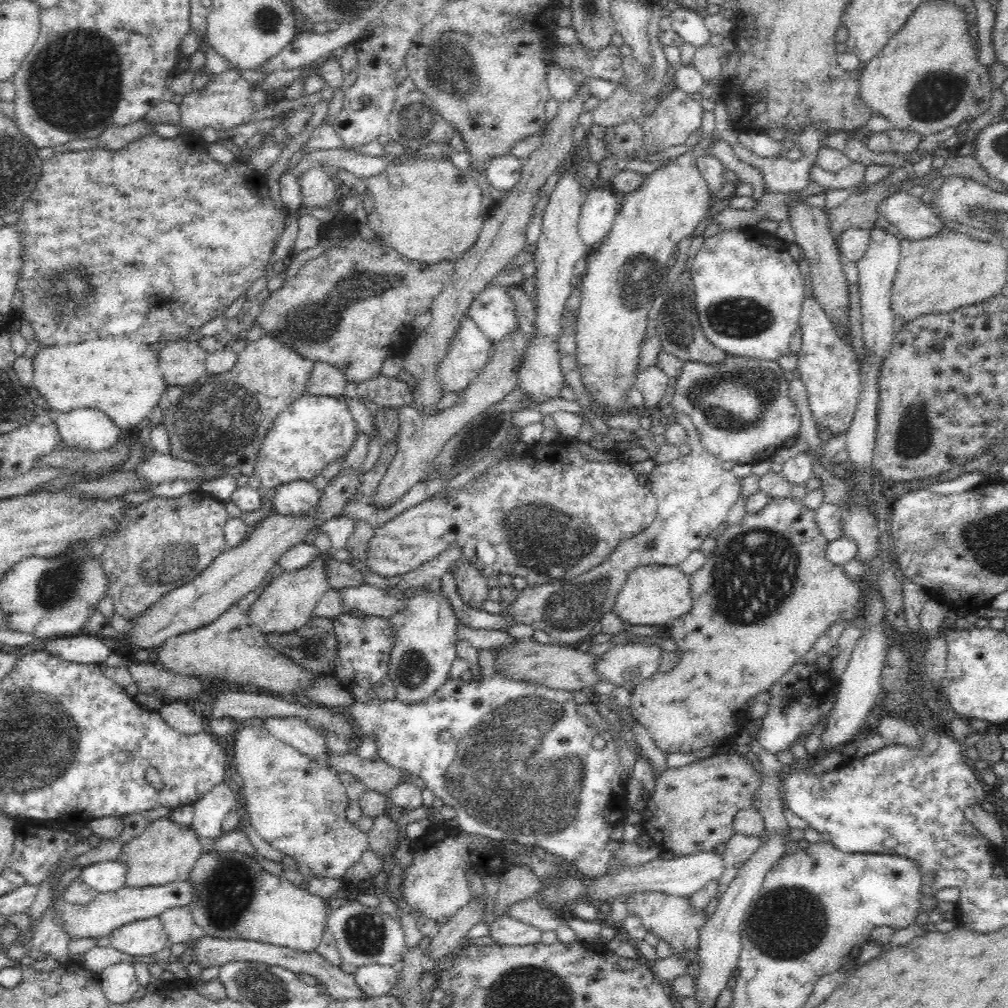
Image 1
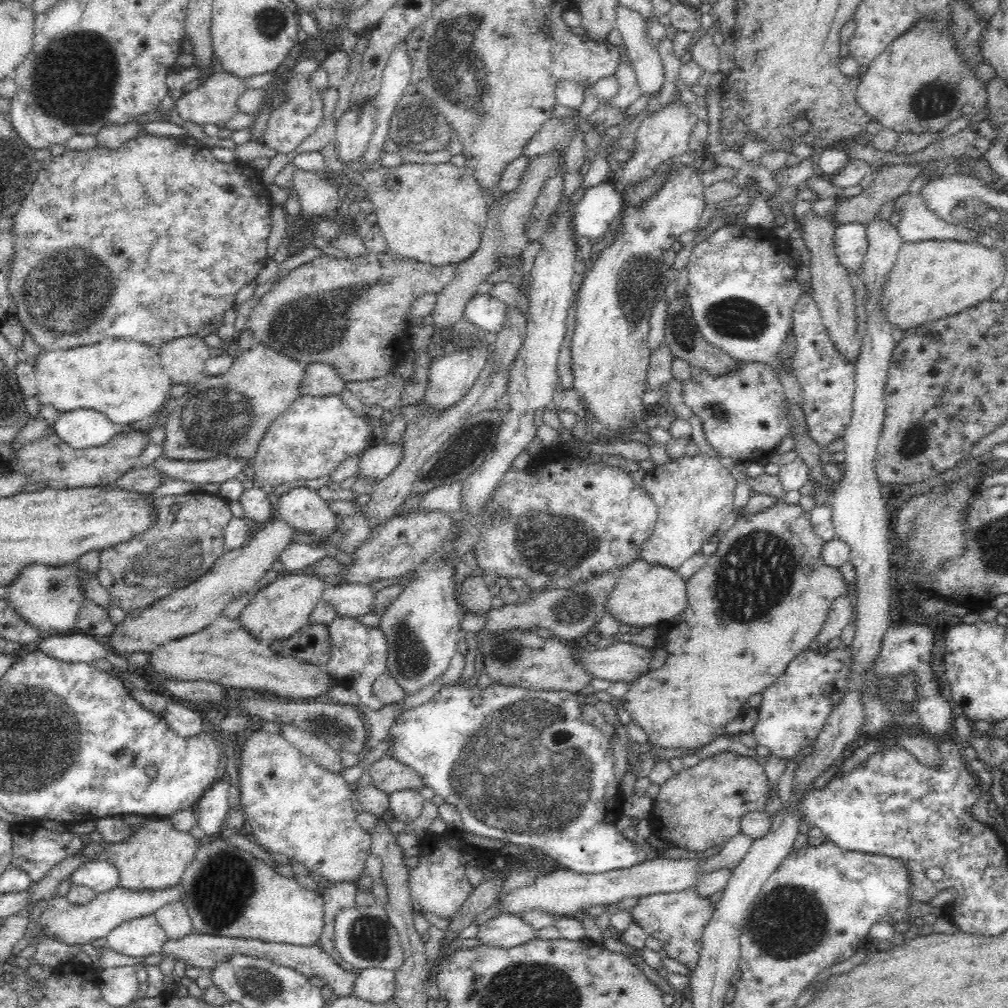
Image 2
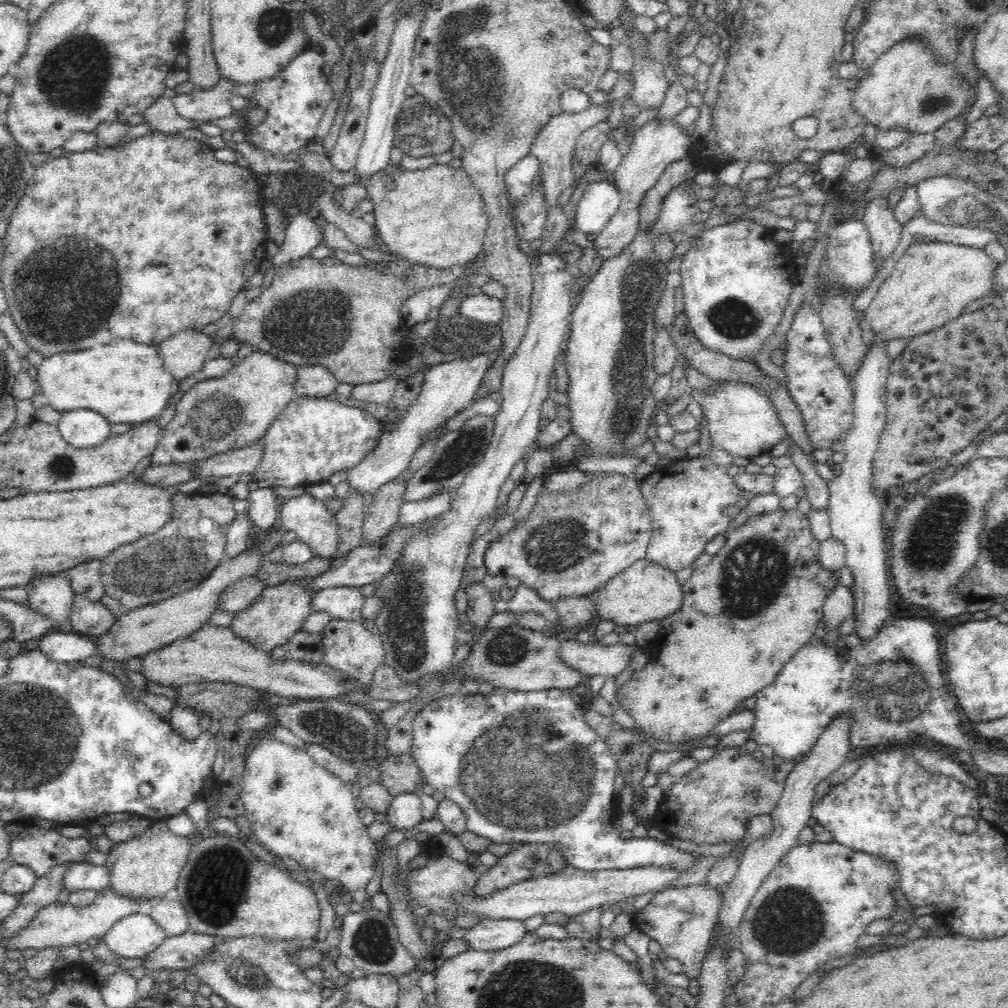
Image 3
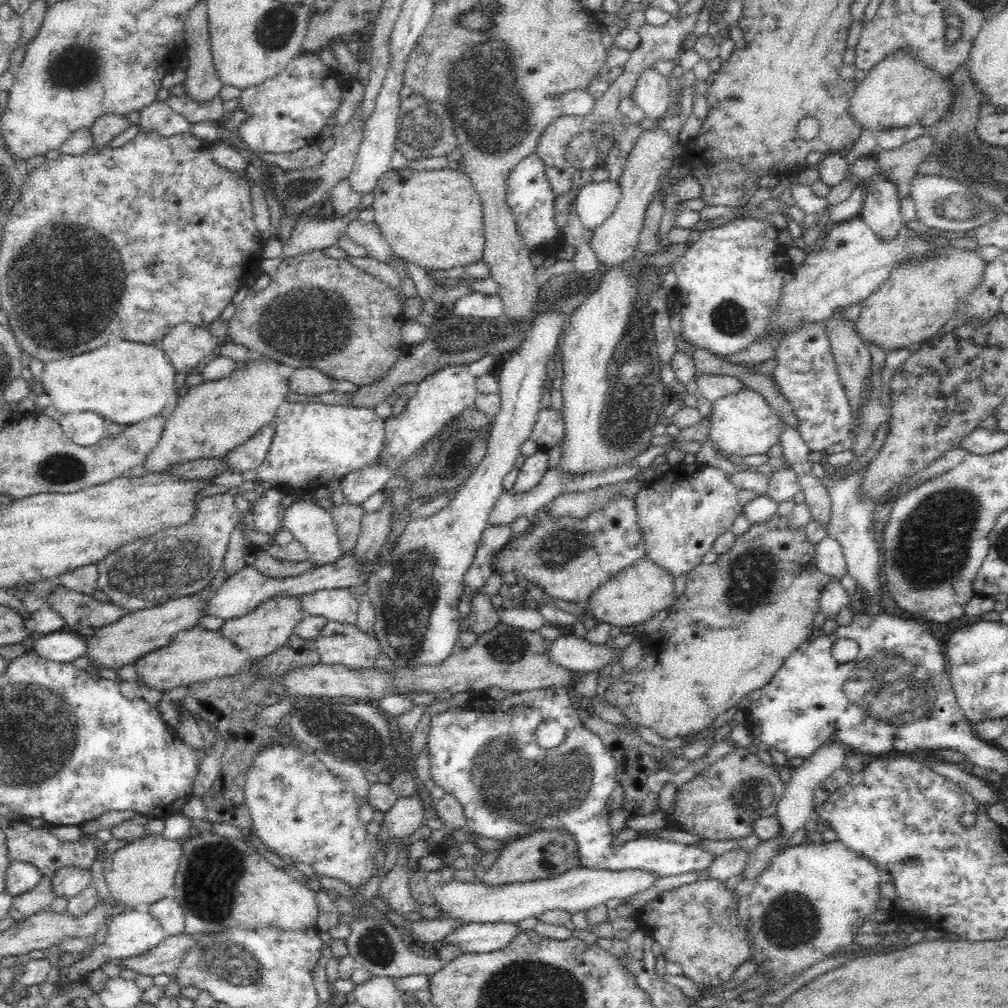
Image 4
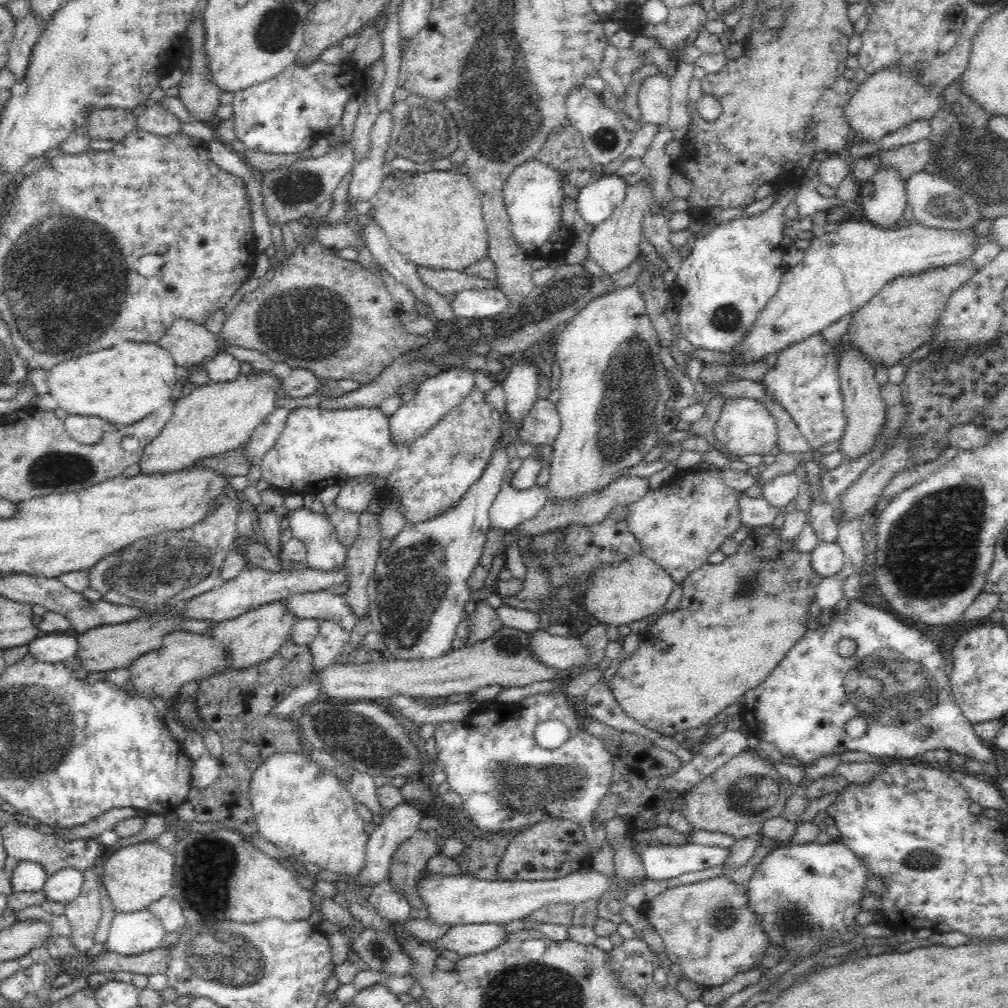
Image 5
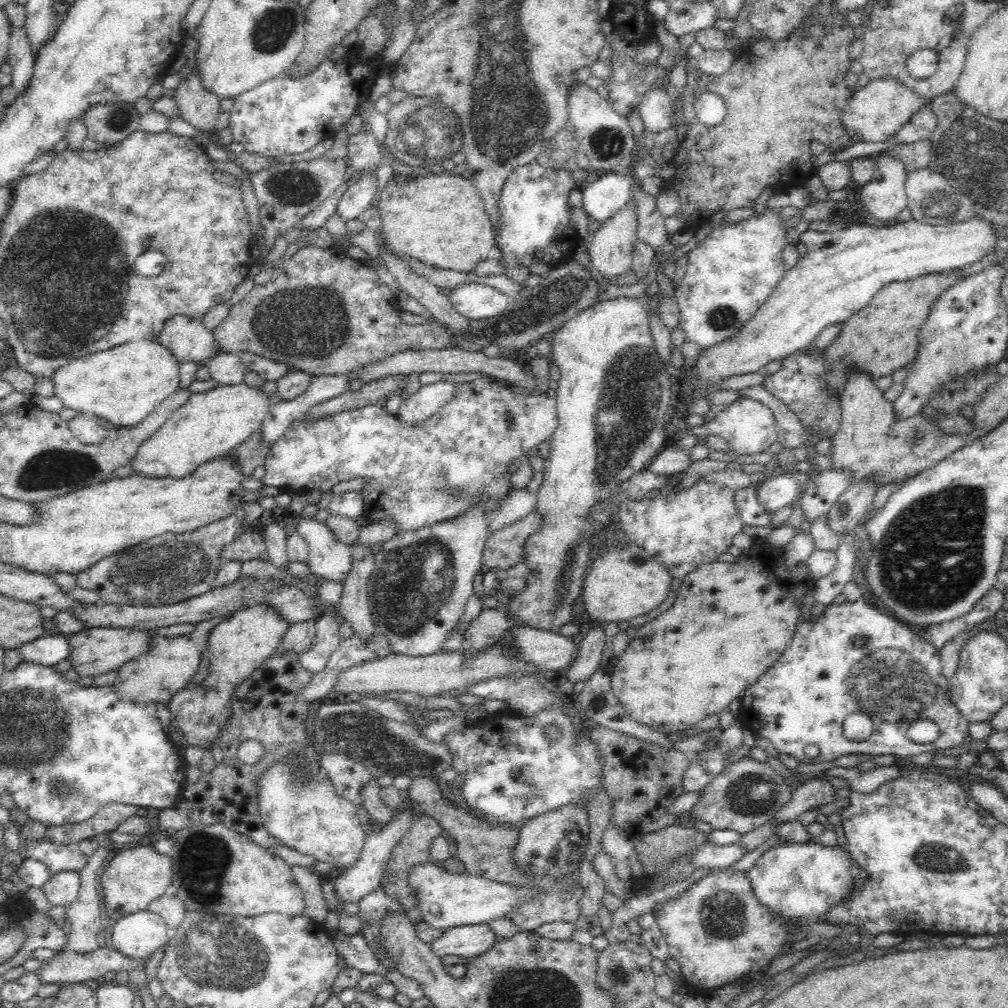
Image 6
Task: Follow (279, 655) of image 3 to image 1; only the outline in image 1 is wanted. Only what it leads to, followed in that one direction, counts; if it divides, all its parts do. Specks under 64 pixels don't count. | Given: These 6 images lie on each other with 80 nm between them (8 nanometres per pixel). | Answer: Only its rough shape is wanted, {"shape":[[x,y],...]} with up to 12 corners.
{"shape":[[314,615],[268,644],[314,674],[338,662],[333,619]]}

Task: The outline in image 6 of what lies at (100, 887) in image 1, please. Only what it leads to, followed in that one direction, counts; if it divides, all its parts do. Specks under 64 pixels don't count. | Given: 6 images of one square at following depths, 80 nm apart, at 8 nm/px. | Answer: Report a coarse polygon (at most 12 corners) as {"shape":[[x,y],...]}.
{"shape":[[79,871],[51,875],[41,890],[52,907],[68,907],[80,888]]}

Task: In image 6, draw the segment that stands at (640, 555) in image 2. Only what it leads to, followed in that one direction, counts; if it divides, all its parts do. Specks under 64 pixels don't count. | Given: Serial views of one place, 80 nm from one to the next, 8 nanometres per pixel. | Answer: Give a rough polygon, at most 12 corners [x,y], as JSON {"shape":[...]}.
{"shape":[[692,487],[627,500],[629,540],[676,581],[727,552],[735,490]]}

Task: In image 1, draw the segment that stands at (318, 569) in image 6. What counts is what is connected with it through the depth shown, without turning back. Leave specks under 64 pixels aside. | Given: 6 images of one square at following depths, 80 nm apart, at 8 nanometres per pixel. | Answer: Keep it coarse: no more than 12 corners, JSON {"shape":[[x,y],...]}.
{"shape":[[294,480],[275,489],[277,514],[300,516],[316,510],[319,491]]}

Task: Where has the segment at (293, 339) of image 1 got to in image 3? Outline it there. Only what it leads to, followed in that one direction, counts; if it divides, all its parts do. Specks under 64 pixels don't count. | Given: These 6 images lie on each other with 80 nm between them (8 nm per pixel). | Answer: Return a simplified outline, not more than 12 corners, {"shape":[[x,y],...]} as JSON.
{"shape":[[464,266],[276,268],[237,341],[341,383],[396,373],[390,332]]}

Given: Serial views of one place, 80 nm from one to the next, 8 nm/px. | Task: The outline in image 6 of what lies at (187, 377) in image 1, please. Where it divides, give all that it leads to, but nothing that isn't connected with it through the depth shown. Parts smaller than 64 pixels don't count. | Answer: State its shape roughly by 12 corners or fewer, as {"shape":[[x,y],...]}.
{"shape":[[176,315],[157,341],[180,363],[219,351],[201,320]]}

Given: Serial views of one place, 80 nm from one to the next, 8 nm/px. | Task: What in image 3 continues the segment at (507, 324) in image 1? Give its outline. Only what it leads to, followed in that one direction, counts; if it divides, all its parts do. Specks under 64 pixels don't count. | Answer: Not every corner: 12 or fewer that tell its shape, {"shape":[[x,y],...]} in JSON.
{"shape":[[483,292],[466,297],[459,314],[498,325],[503,304]]}

